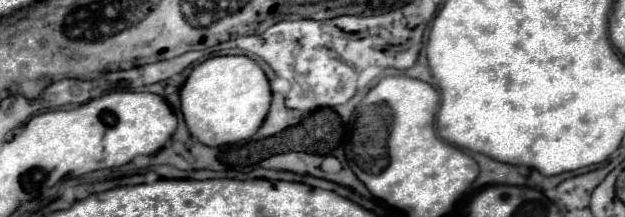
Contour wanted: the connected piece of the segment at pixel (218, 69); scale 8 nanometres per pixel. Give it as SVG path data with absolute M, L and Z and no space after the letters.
M244 55L212 57L192 69L180 91L184 121L200 143L218 147L252 137L268 115L272 91L266 73Z

